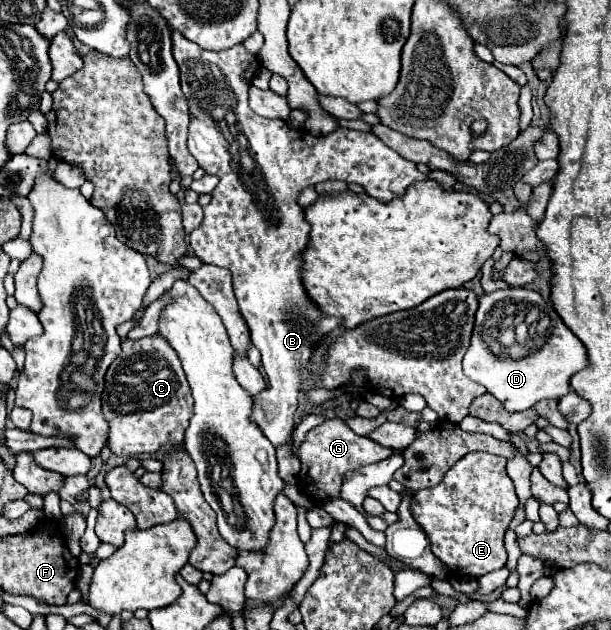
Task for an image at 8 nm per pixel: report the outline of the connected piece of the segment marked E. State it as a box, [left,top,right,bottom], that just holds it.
[411,453,519,577]

